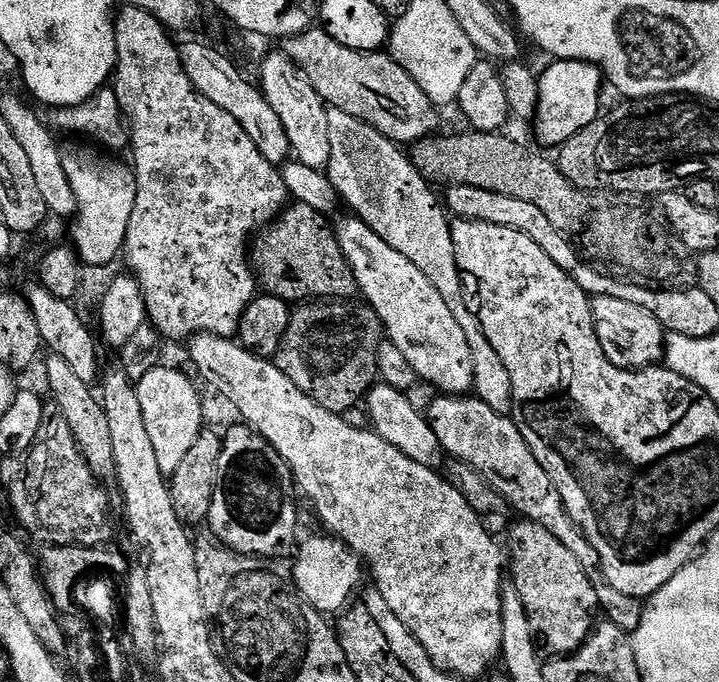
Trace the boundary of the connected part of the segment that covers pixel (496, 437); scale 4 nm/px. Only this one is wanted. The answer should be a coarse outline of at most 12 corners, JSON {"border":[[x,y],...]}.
{"border":[[440,394],[441,449],[582,562],[607,623],[629,634],[644,604],[605,581],[511,415]]}

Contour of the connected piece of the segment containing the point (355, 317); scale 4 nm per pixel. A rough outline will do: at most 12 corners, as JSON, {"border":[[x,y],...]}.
{"border":[[301,303],[274,357],[337,414],[380,375],[369,304]]}

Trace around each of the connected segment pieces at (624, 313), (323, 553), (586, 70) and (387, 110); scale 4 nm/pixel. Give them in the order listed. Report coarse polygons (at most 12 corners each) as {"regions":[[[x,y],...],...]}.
{"regions":[[[592,296],[598,342],[619,368],[664,359],[665,331],[646,310]],[[331,534],[299,545],[292,581],[310,606],[339,614],[366,568]],[[553,59],[534,126],[556,150],[601,115],[602,72]],[[323,27],[282,50],[329,108],[411,146],[440,124],[426,90],[383,51]]]}

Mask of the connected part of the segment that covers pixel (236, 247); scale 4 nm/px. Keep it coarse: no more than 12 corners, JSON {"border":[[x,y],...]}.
{"border":[[115,18],[137,201],[123,263],[164,338],[235,337],[281,169]]}

